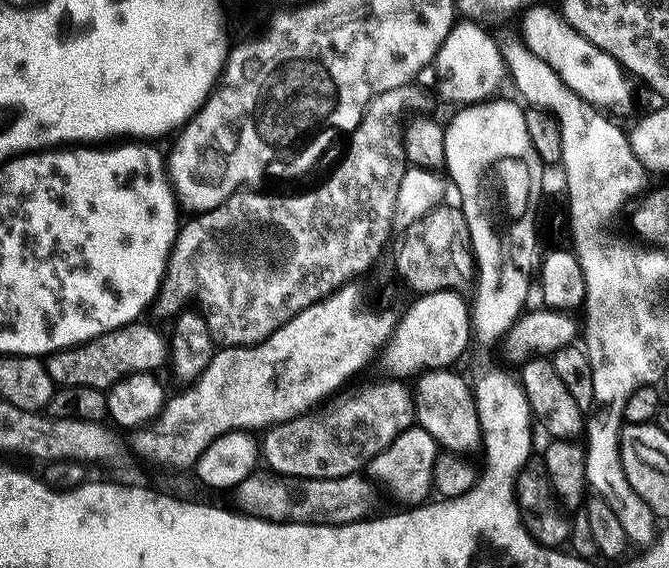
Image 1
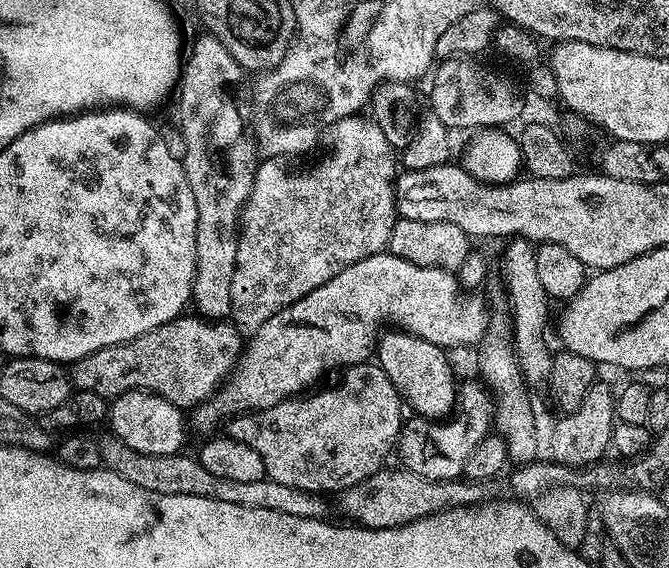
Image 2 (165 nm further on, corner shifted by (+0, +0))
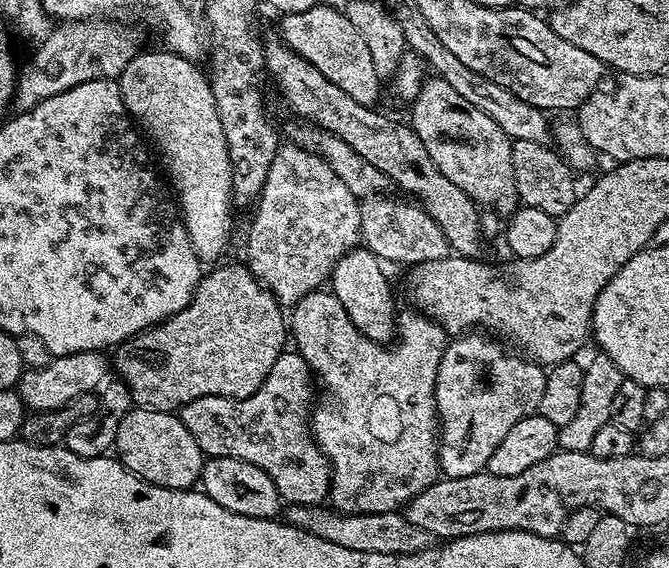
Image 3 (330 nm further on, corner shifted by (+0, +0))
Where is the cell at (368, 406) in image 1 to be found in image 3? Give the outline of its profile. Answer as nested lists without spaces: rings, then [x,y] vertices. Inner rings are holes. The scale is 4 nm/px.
[[[285,350],[278,358],[278,362],[274,362],[270,374],[266,374],[266,382],[262,382],[262,386],[258,386],[258,390],[254,390],[250,398],[241,400],[225,396],[194,398],[194,402],[186,402],[186,406],[178,410],[178,415],[182,426],[190,430],[194,442],[198,442],[205,457],[229,456],[242,458],[242,462],[254,462],[254,466],[270,474],[270,482],[274,482],[285,505],[323,505],[329,499],[332,490],[332,467],[328,464],[324,451],[312,439],[310,431],[310,405],[314,400],[312,384],[314,385],[313,374],[299,352]]]

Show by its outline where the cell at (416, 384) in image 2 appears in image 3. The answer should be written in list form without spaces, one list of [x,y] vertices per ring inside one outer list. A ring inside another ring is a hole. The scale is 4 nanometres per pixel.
[[[357,246],[340,258],[332,268],[330,290],[342,303],[346,314],[350,316],[350,320],[354,322],[354,326],[357,326],[360,332],[366,334],[372,341],[389,343],[395,337],[396,309],[394,310],[394,296],[390,282],[382,268],[382,262],[377,259],[375,254],[363,246]]]

